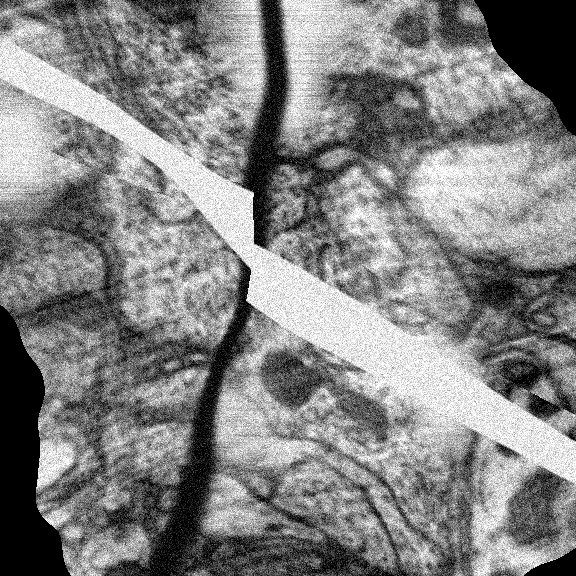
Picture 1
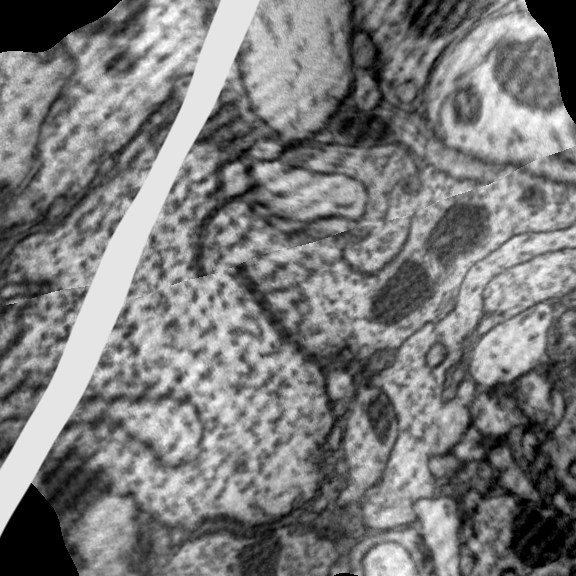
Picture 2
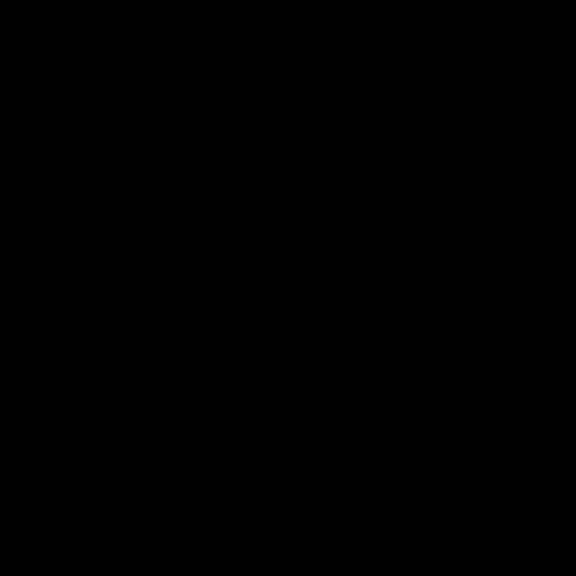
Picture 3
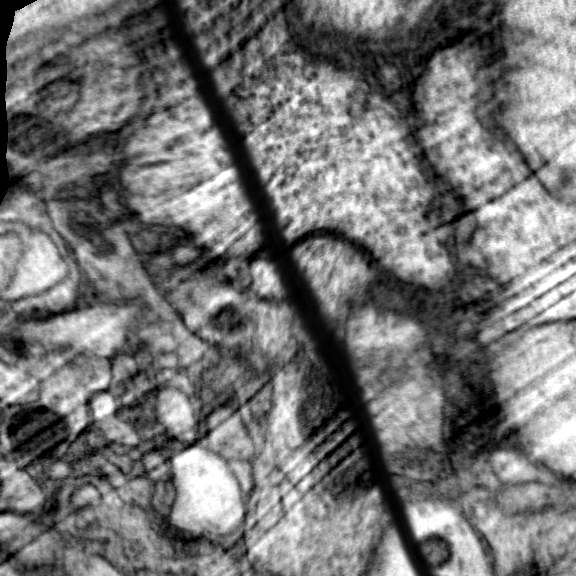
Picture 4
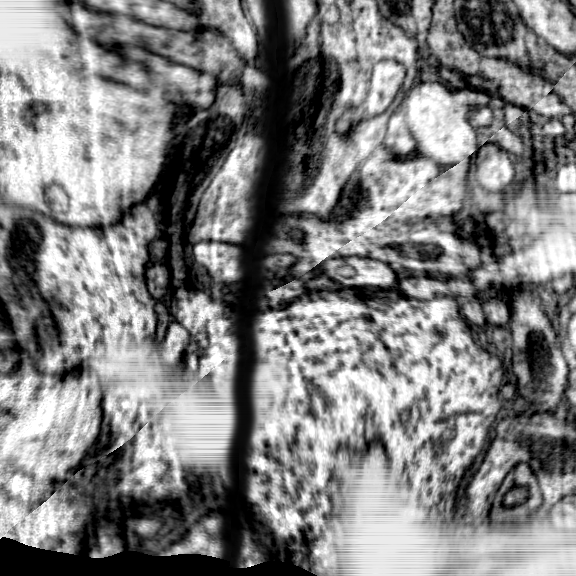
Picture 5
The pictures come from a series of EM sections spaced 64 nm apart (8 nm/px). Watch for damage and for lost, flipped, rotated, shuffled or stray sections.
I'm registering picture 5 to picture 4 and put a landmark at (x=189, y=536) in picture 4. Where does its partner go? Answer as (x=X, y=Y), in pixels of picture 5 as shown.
(x=473, y=79)

